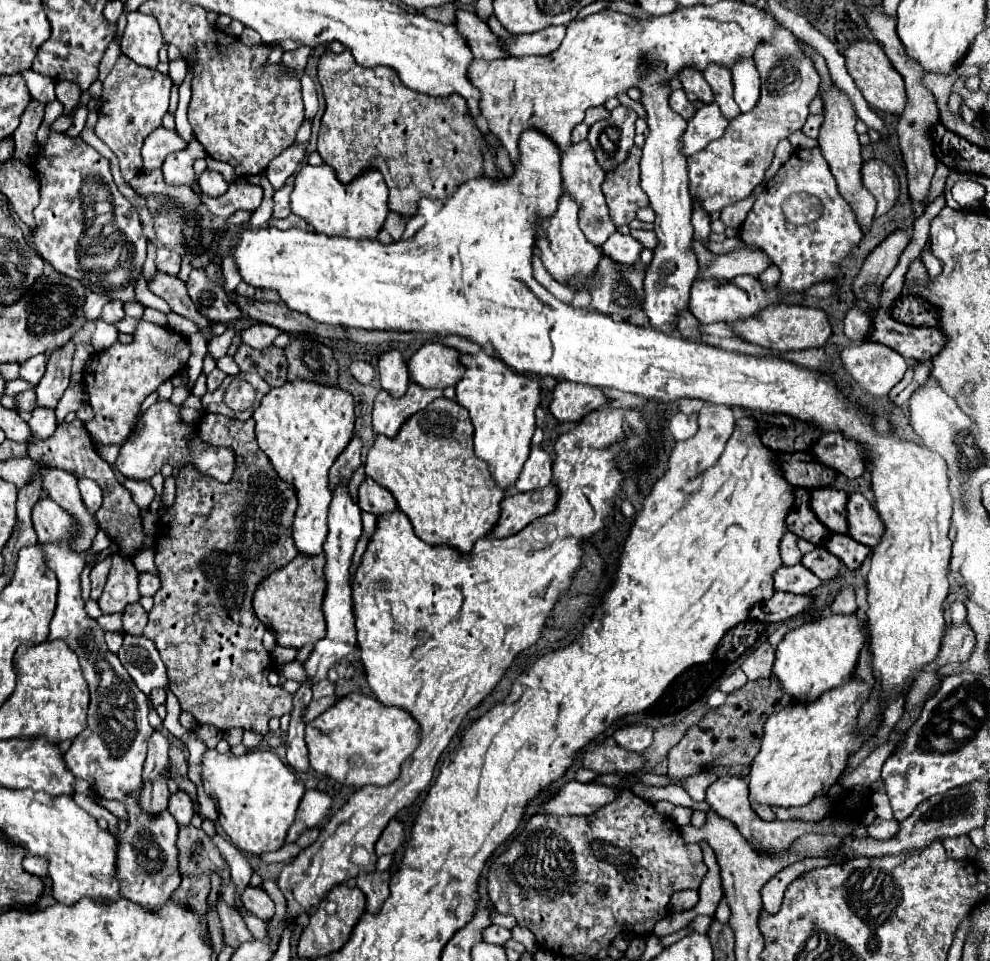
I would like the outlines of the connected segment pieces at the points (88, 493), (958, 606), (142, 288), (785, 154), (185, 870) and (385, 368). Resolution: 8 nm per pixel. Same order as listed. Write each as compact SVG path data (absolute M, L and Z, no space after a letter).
M80 479L78 489L82 493L82 499L84 499L84 505L88 507L88 511L96 513L102 505L102 489L98 487L98 483L92 479Z
M954 601L954 603L950 603L948 611L952 613L952 621L954 621L954 623L962 623L962 621L966 623L966 607L964 607L964 603Z
M143 274L138 275L138 281L134 285L134 291L137 299L143 303L145 307L162 311L164 314L171 312L169 305L160 297L155 296L147 286Z
M788 139L780 141L780 143L778 143L778 147L776 147L776 153L774 153L774 161L772 161L772 165L768 167L766 177L764 177L762 185L766 185L766 183L772 179L772 175L782 167L782 163L790 157L790 153L792 153L792 145L790 145L790 141L788 141Z
M192 825L180 827L178 831L178 871L186 877L200 877L200 875L212 875L218 873L222 879L222 887L230 883L230 867L224 861L218 847L212 843L212 839Z
M388 351L384 355L380 355L378 361L378 369L380 369L380 385L382 389L392 395L394 399L402 397L408 389L408 369L406 363L402 359L402 355L398 351Z

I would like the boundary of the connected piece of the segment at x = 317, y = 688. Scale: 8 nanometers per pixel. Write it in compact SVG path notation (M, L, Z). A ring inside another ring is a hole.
M328 678L314 683L312 686L313 699L333 695L335 691L335 683L332 683Z

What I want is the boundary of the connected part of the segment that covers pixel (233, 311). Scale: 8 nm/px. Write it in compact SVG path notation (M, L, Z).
M194 269L190 273L190 279L186 281L188 295L196 309L210 321L218 323L232 323L240 317L240 311L236 305L232 305L224 293L224 289L214 283L210 277L206 277L204 269Z

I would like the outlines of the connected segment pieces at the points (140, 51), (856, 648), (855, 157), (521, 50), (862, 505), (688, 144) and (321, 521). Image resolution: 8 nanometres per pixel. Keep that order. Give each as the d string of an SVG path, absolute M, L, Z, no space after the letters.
M140 11L128 13L128 25L122 35L122 53L136 65L154 69L158 65L158 51L164 45L156 17Z
M832 613L786 633L776 647L776 661L772 667L772 673L780 679L782 689L798 701L814 701L824 691L838 687L854 673L858 653L866 641L862 625L864 621L856 615Z
M832 81L832 89L822 93L822 103L824 103L824 121L820 125L820 133L818 133L818 145L820 151L824 155L824 159L830 165L830 171L838 183L838 191L840 195L848 201L848 205L854 209L858 223L862 225L864 233L870 229L872 225L872 215L876 209L876 201L874 197L862 187L862 179L860 179L860 169L862 169L862 155L860 155L860 143L858 143L858 133L854 131L854 125L858 121L858 115L854 113L854 107L850 105L850 99L846 99L846 95L842 93L842 89L838 89Z
M546 27L538 33L530 35L518 35L510 39L498 37L502 41L502 47L506 47L508 57L526 57L526 55L550 55L556 51L566 35L566 27Z
M850 493L848 503L846 503L846 523L850 525L848 535L870 548L875 547L884 533L882 521L874 507L860 495L860 493Z
M716 103L702 105L696 115L688 121L688 129L682 135L684 155L694 155L702 151L710 141L720 139L726 133L730 119L722 117L722 111Z
M288 381L282 387L270 389L270 393L262 399L260 407L254 411L256 421L256 439L264 449L266 457L274 465L278 477L294 485L298 497L298 509L292 525L292 541L300 555L320 555L322 543L328 533L326 517L330 505L330 489L328 489L328 469L338 459L338 455L346 449L354 431L354 399L338 389L338 387L322 387L308 381Z

